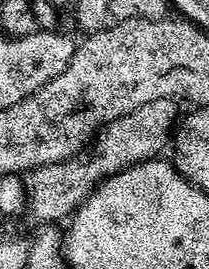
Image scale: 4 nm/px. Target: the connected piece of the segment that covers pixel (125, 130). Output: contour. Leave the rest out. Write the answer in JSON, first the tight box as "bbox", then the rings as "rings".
{"bbox":[25,98,180,224],"rings":[[[173,98],[149,100],[149,104],[141,104],[141,108],[133,108],[133,112],[129,112],[104,126],[95,135],[93,145],[86,153],[77,154],[68,162],[45,164],[30,171],[25,178],[26,209],[31,210],[32,216],[39,221],[39,224],[55,224],[58,223],[58,218],[70,219],[79,205],[110,174],[121,172],[139,162],[148,162],[150,158],[160,157],[164,153],[162,151],[163,145],[166,142],[168,145],[169,135],[180,117],[179,110],[175,106],[178,105],[176,99]]]}

